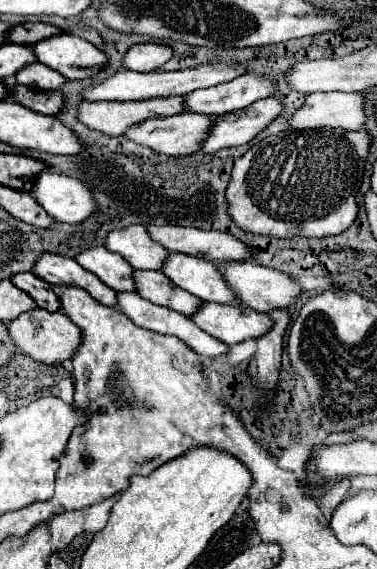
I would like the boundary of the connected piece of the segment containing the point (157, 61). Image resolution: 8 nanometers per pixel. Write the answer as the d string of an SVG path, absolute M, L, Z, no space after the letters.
M137 44L123 56L123 68L135 72L153 72L171 58L171 48L165 44Z

